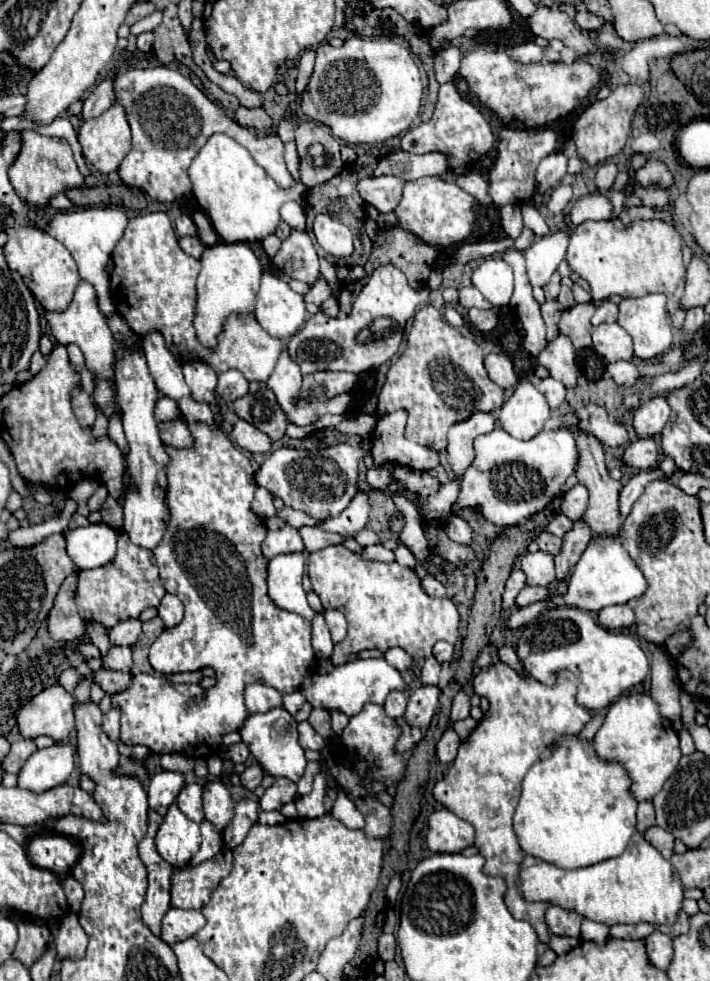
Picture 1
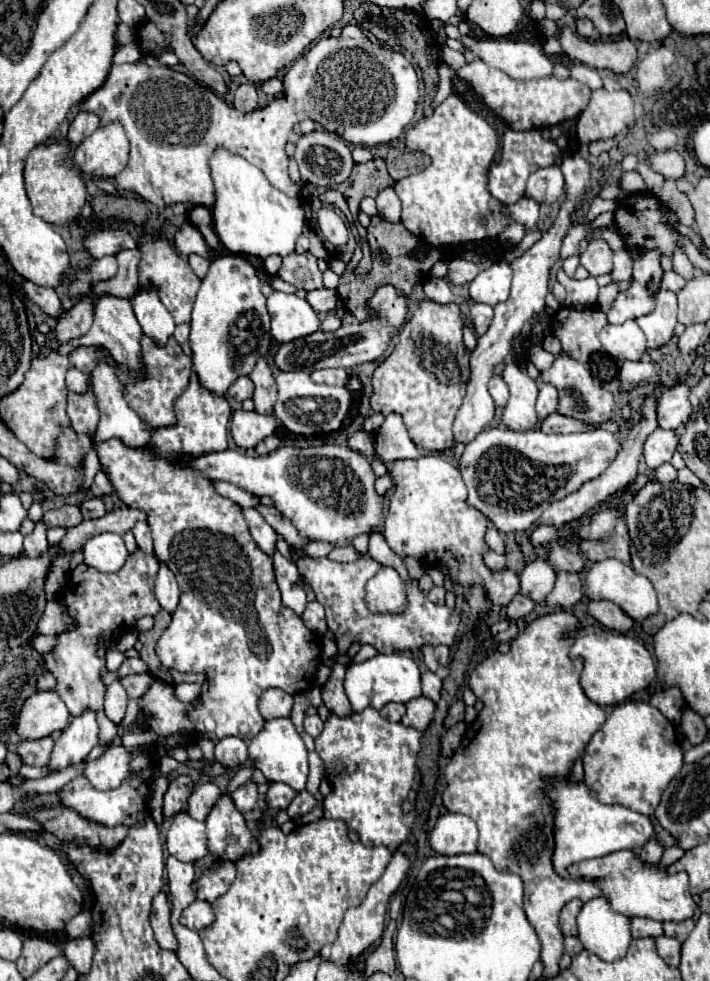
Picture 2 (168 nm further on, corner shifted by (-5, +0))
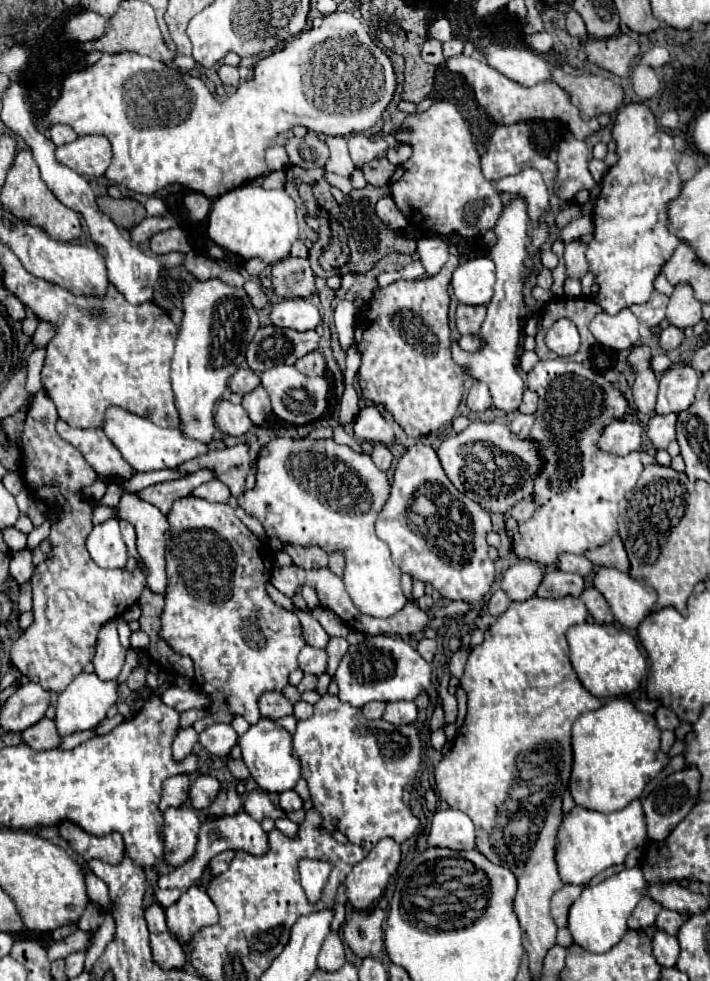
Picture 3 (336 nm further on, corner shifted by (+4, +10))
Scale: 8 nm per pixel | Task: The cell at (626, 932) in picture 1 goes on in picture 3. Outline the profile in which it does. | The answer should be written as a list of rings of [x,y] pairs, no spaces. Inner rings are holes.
[[[644,896],[638,902],[638,906],[634,908],[628,926],[630,928],[652,928],[660,910],[662,910],[662,906],[656,900],[652,900],[650,896]]]

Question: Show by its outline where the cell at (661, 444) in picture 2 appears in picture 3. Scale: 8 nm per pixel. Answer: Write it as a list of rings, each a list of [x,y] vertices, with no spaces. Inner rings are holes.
[[[678,414],[650,418],[646,434],[652,440],[656,450],[664,450],[676,438],[676,418],[678,418]]]

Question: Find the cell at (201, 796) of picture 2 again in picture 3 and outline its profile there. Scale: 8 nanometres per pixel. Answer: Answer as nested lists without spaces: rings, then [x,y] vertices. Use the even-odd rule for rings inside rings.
[[[198,776],[190,786],[190,802],[194,808],[202,810],[212,804],[220,792],[220,782],[214,776]]]

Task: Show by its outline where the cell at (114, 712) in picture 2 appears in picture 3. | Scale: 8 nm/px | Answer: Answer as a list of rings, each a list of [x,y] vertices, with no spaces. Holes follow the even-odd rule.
[[[106,622],[98,634],[96,640],[96,656],[94,656],[94,666],[96,666],[96,674],[102,680],[114,680],[118,678],[122,666],[124,666],[124,646],[118,640],[118,632],[116,632],[116,624],[114,622]]]

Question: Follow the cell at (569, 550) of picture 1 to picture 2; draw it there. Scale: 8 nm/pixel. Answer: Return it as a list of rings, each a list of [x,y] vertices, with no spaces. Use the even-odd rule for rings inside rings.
[[[557,572],[557,582],[553,592],[547,596],[551,608],[571,608],[583,598],[583,582],[579,574]]]

